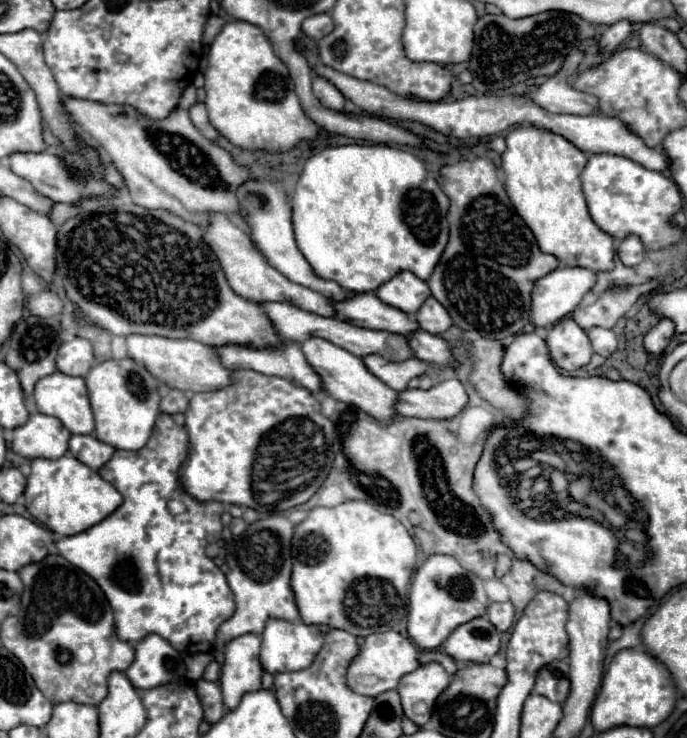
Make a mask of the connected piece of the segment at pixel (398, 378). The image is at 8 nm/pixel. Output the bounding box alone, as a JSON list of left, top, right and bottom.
[363,355,429,391]

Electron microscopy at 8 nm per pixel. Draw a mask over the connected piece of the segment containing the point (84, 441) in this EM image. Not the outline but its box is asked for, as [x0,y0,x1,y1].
[69,435,115,471]

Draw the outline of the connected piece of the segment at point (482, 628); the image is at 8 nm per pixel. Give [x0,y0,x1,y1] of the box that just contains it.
[443,617,499,663]

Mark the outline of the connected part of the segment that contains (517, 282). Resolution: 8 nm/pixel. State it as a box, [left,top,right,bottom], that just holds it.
[427,157,559,341]

